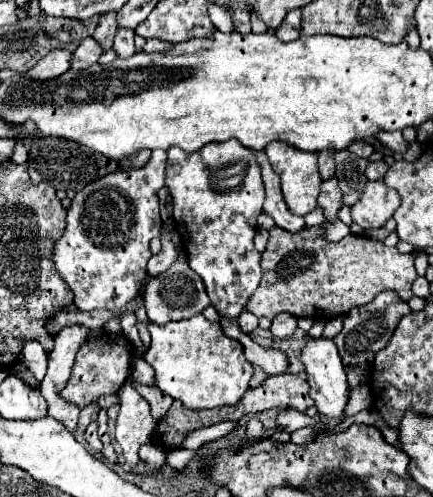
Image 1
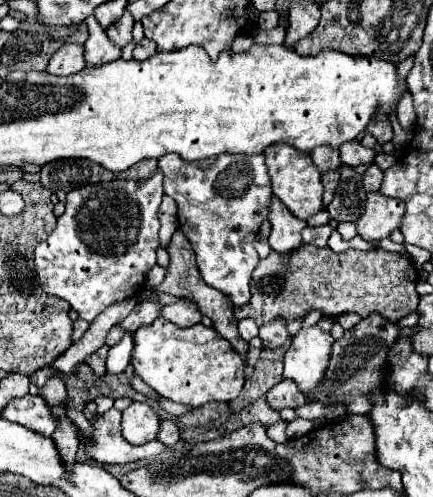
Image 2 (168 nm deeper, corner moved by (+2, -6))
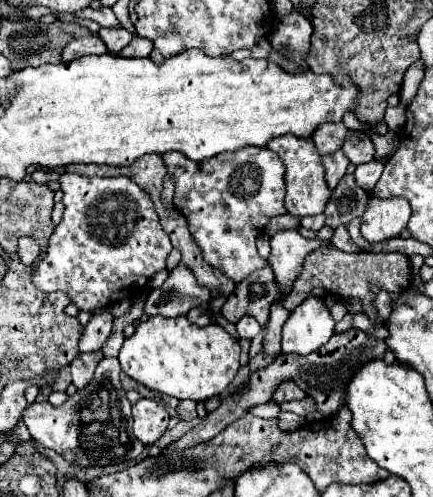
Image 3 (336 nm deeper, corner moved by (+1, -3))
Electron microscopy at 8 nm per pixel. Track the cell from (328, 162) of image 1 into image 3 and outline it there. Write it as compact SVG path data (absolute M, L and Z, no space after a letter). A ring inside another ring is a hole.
M340 122L340 124L322 124L322 128L316 128L316 132L312 134L312 140L318 148L320 156L332 154L338 148L342 148L344 140L346 140L348 128Z

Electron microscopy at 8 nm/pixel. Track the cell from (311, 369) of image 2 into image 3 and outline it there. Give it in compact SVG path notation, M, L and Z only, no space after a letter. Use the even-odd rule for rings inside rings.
M310 296L306 298L298 308L294 308L290 312L290 318L286 320L286 324L282 326L282 352L284 354L300 354L306 356L314 350L318 350L322 344L326 344L326 340L334 334L334 320L330 316L330 310L326 308L324 300L318 296Z

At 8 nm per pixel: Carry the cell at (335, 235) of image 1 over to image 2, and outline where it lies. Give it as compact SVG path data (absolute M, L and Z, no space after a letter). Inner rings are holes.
M331 225L305 227L305 229L303 229L303 243L315 245L315 247L327 247L327 239L329 239L331 231L333 231Z

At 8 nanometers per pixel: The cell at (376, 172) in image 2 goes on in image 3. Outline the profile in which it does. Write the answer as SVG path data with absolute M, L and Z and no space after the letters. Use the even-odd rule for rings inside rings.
M370 160L370 162L366 162L366 164L356 166L356 172L354 172L356 184L370 194L372 188L376 186L376 182L378 182L380 176L382 176L382 170L384 170L384 164L382 164L380 160Z

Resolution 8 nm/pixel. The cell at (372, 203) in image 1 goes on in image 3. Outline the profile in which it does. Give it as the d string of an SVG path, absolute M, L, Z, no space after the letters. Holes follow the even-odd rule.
M370 198L362 216L362 236L372 242L384 242L400 236L410 220L412 208L404 198Z

